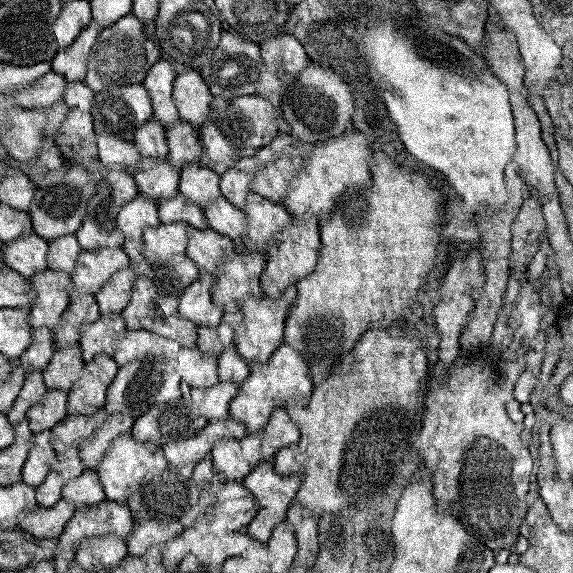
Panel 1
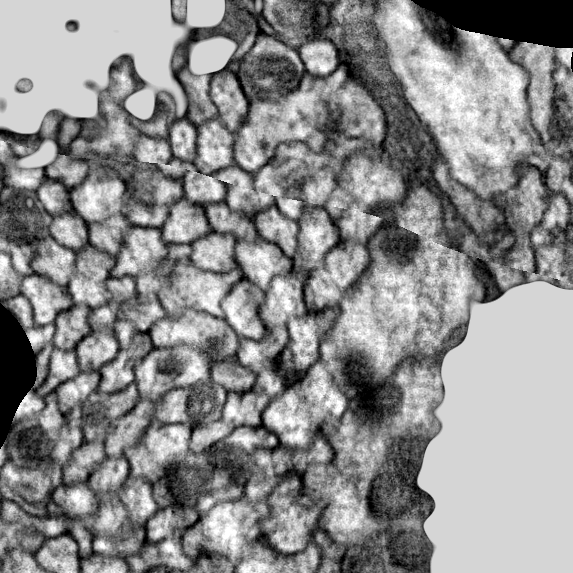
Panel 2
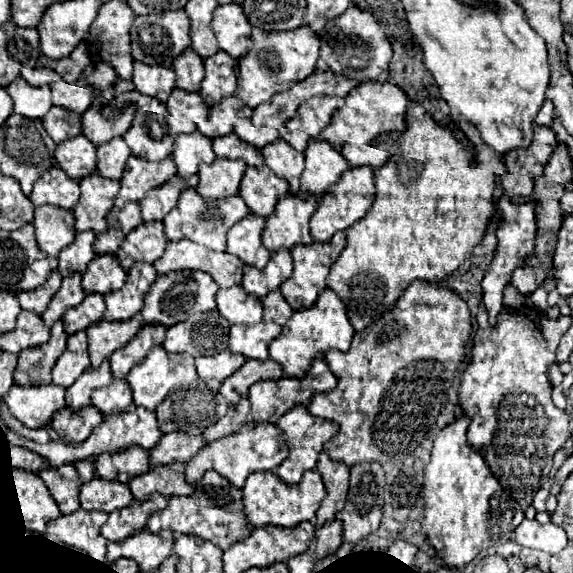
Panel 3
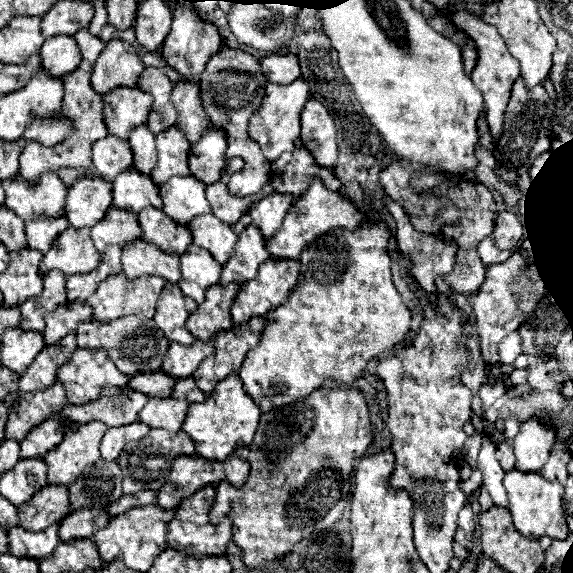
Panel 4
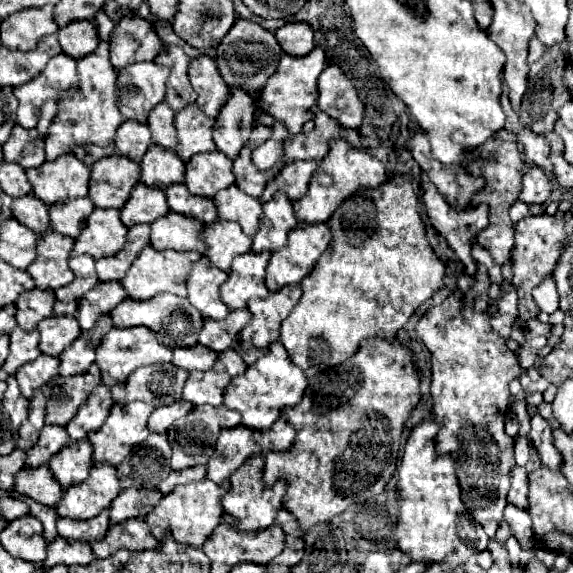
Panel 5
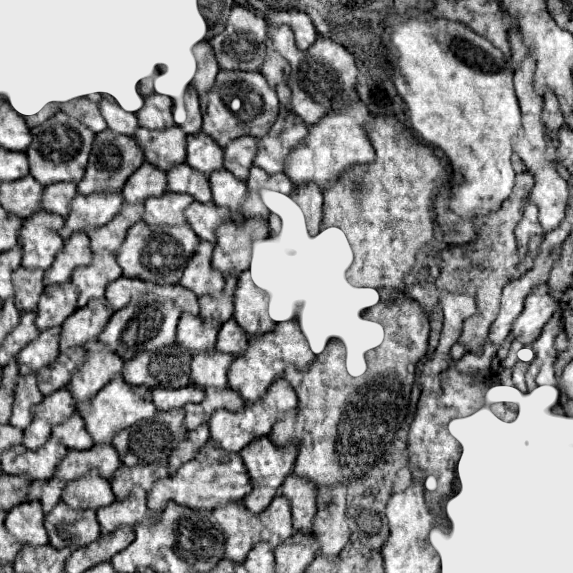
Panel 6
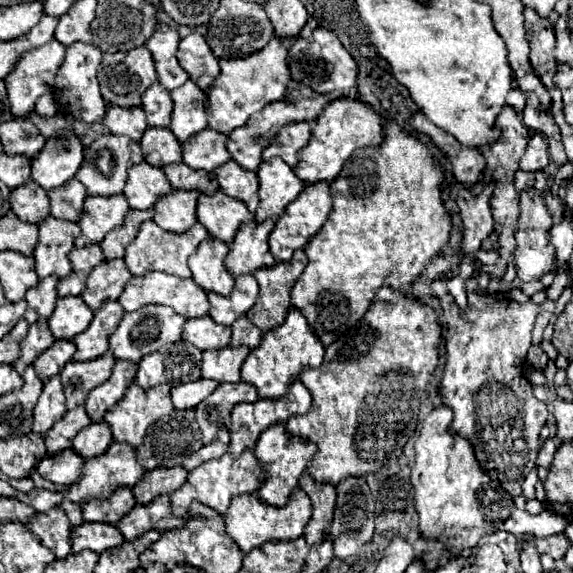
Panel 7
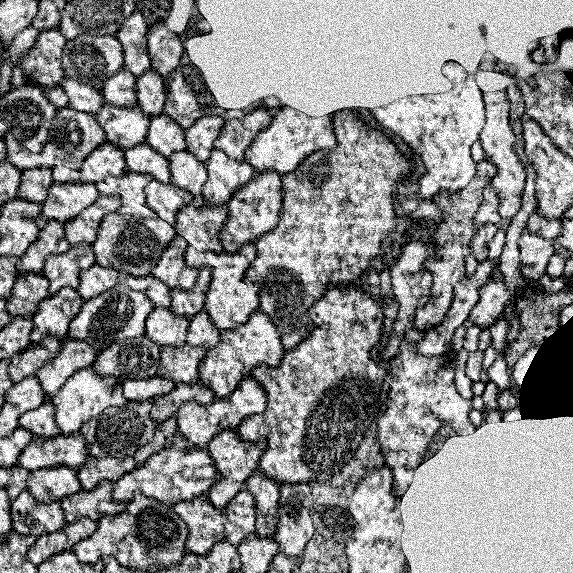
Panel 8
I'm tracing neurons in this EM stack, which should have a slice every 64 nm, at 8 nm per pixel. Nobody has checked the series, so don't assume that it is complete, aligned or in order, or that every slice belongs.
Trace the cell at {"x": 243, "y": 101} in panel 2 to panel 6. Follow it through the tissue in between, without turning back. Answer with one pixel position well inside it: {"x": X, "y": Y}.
{"x": 202, "y": 65}

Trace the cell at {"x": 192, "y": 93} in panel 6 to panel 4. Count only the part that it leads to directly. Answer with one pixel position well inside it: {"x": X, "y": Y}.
{"x": 173, "y": 150}

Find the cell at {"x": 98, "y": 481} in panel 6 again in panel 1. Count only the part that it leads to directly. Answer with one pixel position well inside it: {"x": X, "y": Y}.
{"x": 100, "y": 557}

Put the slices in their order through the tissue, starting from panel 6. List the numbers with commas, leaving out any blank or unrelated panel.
6, 8, 1, 3, 7, 2, 5, 4

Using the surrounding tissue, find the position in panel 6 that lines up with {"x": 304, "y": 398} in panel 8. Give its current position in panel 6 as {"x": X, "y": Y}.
{"x": 335, "y": 403}

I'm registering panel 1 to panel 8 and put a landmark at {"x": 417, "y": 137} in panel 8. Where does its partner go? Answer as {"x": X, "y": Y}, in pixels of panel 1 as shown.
{"x": 449, "y": 164}

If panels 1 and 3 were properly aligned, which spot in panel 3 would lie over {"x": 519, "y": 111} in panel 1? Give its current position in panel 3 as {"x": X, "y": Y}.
{"x": 556, "y": 65}

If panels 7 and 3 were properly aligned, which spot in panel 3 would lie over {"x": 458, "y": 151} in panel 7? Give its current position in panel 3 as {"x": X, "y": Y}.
{"x": 482, "y": 150}

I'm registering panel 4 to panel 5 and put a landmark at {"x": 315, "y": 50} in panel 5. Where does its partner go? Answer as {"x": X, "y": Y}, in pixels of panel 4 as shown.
{"x": 299, "y": 81}

